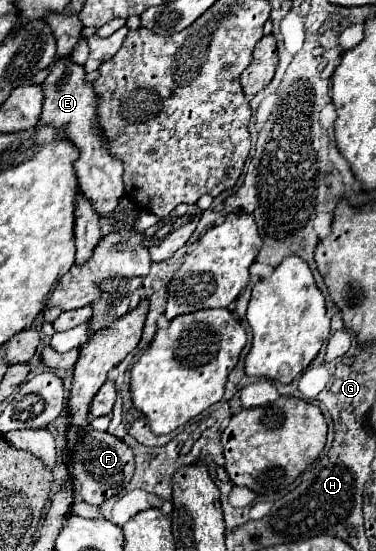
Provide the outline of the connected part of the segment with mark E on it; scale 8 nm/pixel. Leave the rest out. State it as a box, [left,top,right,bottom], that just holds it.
[39,58,123,216]

